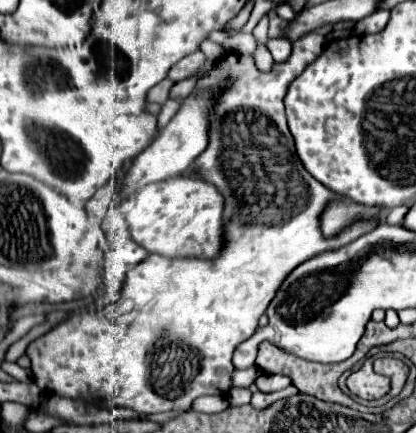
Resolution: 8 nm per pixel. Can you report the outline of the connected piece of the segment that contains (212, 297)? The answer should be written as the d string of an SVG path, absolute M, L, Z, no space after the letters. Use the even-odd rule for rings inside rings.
M309 33L309 35L303 35L301 39L297 39L297 43L293 45L293 53L291 57L285 61L285 63L273 63L271 71L263 73L257 69L255 65L255 59L251 55L239 55L239 53L227 53L221 61L215 63L215 67L211 71L207 71L195 85L195 89L211 89L211 87L217 87L217 97L215 97L215 105L213 105L213 111L211 111L211 117L209 117L209 145L207 149L195 159L191 171L201 177L203 181L207 183L215 183L215 187L221 191L221 195L225 195L225 211L223 211L223 223L225 223L225 243L219 251L219 255L215 259L197 259L197 257L177 257L177 259L169 259L169 257L163 257L163 255L157 255L157 253L149 253L141 263L137 263L133 269L129 269L127 277L125 277L125 289L121 289L121 299L119 299L119 305L115 309L117 315L111 315L111 309L105 307L103 311L99 311L99 315L91 317L89 311L79 311L79 313L71 313L69 319L61 321L59 325L55 325L51 331L47 331L45 335L31 341L29 343L26 354L31 357L31 369L33 369L33 375L35 375L35 383L43 389L49 389L57 395L63 395L63 397L71 397L71 399L85 399L85 401L99 401L103 402L103 406L121 406L131 407L139 413L163 413L163 411L171 411L171 409L179 409L179 411L185 411L191 407L193 399L201 397L201 395L227 395L227 391L231 389L231 371L233 371L233 363L231 363L231 357L233 357L233 351L235 347L249 339L255 329L257 329L257 321L259 317L267 311L269 303L273 301L273 295L277 295L281 283L287 279L287 275L297 267L301 265L303 261L319 255L319 253L325 253L325 251L335 251L351 241L355 241L359 235L365 235L369 231L373 231L381 219L379 217L361 217L357 221L353 221L351 225L347 225L343 231L339 231L337 235L333 237L325 237L323 231L321 231L321 215L323 211L327 209L327 205L335 199L339 199L337 193L329 191L327 187L323 187L317 179L313 179L307 169L303 167L297 151L295 151L295 141L291 137L291 131L287 127L287 121L285 121L285 109L283 109L283 97L287 93L287 87L289 83L303 73L303 69L321 55L325 47L325 37L319 35L319 33Z

